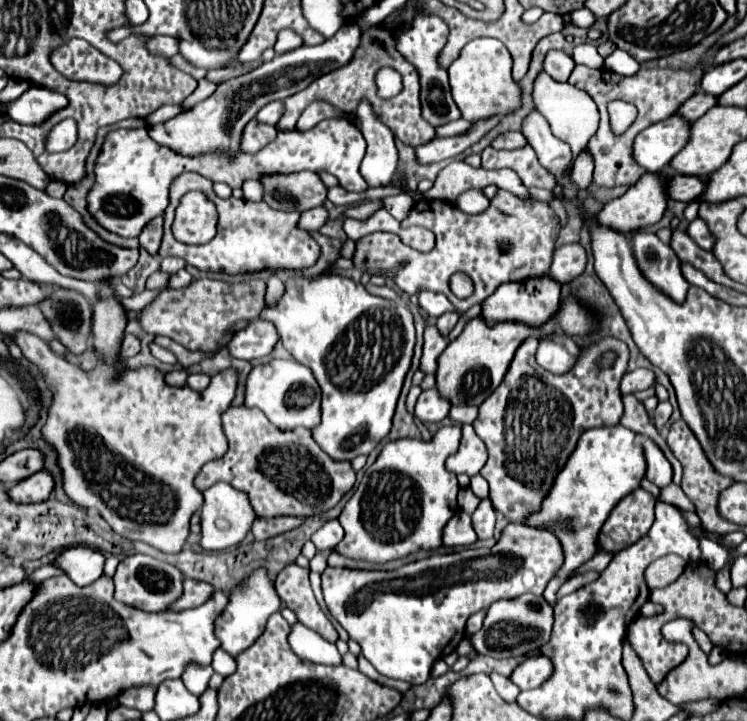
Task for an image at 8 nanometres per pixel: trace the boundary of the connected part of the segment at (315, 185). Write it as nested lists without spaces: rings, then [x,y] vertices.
[[[314,172],[272,176],[272,178],[262,178],[260,182],[266,190],[264,202],[268,202],[276,210],[286,210],[286,212],[294,210],[304,212],[322,206],[328,192],[320,176]]]

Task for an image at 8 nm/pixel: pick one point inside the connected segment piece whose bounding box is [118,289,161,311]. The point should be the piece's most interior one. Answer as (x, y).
(137, 302)

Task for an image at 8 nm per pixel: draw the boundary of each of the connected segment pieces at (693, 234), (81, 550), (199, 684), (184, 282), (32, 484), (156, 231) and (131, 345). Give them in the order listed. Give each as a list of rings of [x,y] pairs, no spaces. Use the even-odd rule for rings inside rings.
[[[696,218],[694,222],[690,222],[688,234],[690,234],[690,238],[692,238],[700,248],[704,248],[704,250],[712,250],[712,248],[714,248],[714,240],[716,240],[716,238],[710,234],[708,224],[706,224],[702,218]]]
[[[72,546],[72,548],[66,548],[56,558],[56,566],[62,566],[66,570],[68,578],[76,586],[88,586],[96,578],[102,576],[104,560],[106,558],[100,550],[94,550],[88,546]]]
[[[188,666],[188,670],[184,672],[182,676],[182,682],[184,686],[188,686],[188,690],[196,696],[200,696],[206,688],[208,688],[208,682],[210,682],[210,676],[214,674],[214,670],[208,666],[208,668],[198,668],[198,666]]]
[[[180,270],[180,272],[176,272],[174,276],[172,276],[172,280],[168,282],[168,286],[166,289],[176,289],[176,288],[184,288],[184,286],[188,286],[190,284],[190,274],[186,272],[186,270]]]
[[[40,470],[38,474],[32,474],[30,478],[14,484],[10,488],[10,498],[20,502],[20,504],[30,504],[30,502],[42,502],[48,500],[54,490],[54,478],[50,472]]]
[[[162,216],[154,218],[152,222],[148,222],[144,226],[144,230],[140,234],[140,246],[146,248],[146,252],[152,256],[158,256],[158,248],[162,242],[162,222],[164,222]]]
[[[126,334],[122,342],[122,358],[136,356],[140,352],[140,340],[134,334]]]

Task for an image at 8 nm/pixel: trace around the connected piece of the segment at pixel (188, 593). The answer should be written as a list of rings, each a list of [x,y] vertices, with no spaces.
[[[186,578],[184,580],[184,594],[172,604],[172,610],[186,610],[186,608],[202,606],[212,594],[214,594],[214,586],[210,586],[208,582]]]

